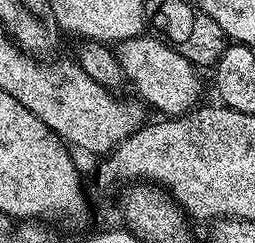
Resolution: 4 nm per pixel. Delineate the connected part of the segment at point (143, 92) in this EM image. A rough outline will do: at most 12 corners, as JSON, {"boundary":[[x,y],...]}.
{"boundary":[[140,33],[114,53],[126,82],[163,117],[195,110],[194,63]]}

